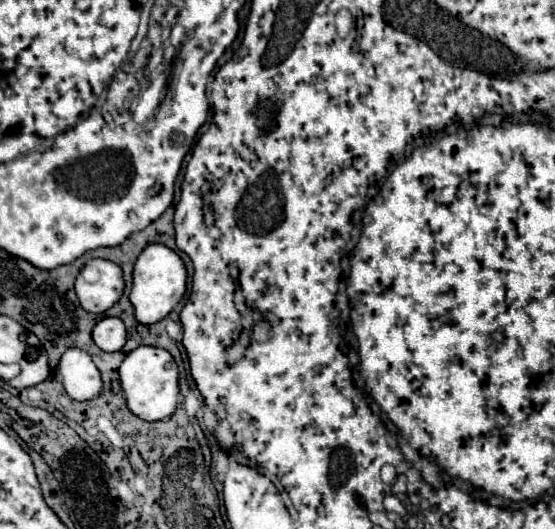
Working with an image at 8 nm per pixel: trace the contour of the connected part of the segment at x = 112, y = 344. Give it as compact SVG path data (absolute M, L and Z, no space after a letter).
M119 317L101 319L93 329L93 341L103 351L109 351L109 353L121 351L127 341L127 331L123 321Z

